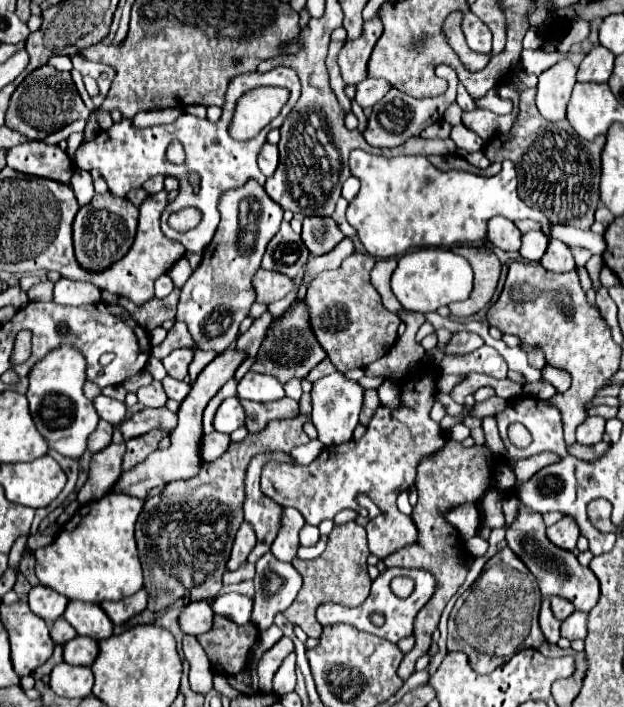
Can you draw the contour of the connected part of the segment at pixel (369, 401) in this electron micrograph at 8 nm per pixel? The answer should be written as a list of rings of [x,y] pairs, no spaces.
[[[367,389],[365,403],[363,403],[363,415],[361,415],[361,425],[369,425],[369,421],[375,415],[379,405],[381,403],[379,403],[379,397],[377,397],[377,389]]]

